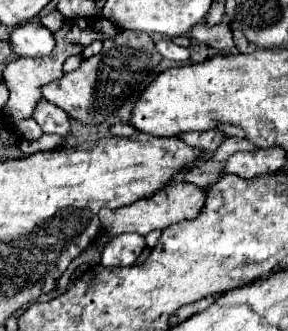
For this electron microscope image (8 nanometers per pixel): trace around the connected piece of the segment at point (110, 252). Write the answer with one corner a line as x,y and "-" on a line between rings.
120,234
102,248
102,266
132,266
144,248
144,236

